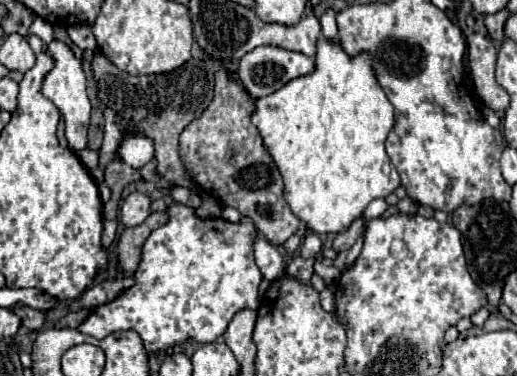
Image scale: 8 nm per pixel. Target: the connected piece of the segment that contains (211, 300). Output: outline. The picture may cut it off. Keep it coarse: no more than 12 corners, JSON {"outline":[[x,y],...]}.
{"outline":[[184,204],[78,332],[150,356],[258,308],[256,226]]}

